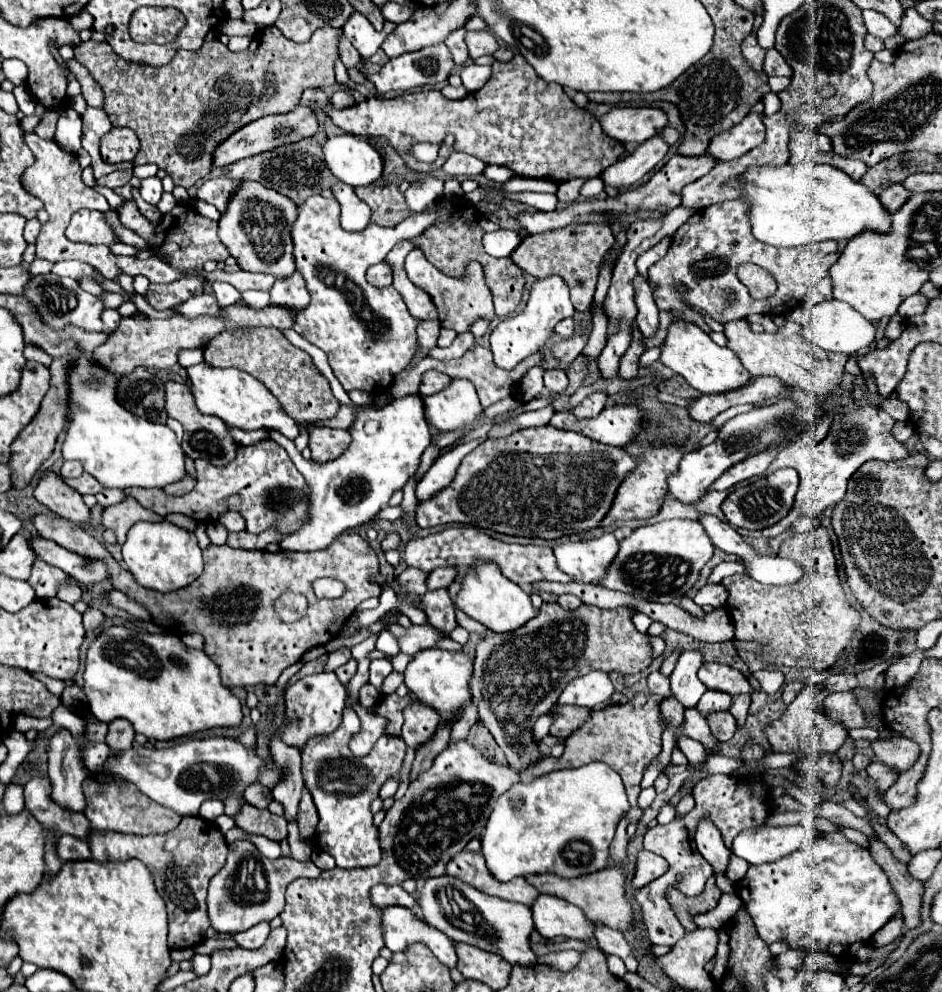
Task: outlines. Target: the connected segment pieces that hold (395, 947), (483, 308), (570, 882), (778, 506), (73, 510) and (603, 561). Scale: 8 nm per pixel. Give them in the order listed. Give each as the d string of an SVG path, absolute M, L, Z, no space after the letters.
M390 905L382 909L382 937L390 951L404 951L408 945L424 943L444 965L456 967L452 941L406 907Z
M412 249L406 257L406 273L410 277L410 281L414 281L414 285L422 287L424 291L430 293L438 315L440 315L440 323L446 329L454 329L458 333L470 331L470 325L478 319L492 319L494 317L494 305L492 305L492 295L490 289L484 283L484 275L482 275L482 267L478 261L470 261L464 269L462 277L450 277L446 273L442 273L440 269L436 269L420 249Z
M606 867L598 873L590 873L590 875L578 877L578 879L576 877L574 879L558 877L556 873L538 873L538 875L530 875L524 879L530 885L534 885L540 893L550 893L550 895L562 897L562 899L570 901L572 905L580 907L590 921L600 921L618 931L626 931L632 923L632 907L624 897L624 871L620 867Z
M778 469L768 477L760 477L740 489L734 489L722 503L722 513L726 515L728 523L734 527L746 529L764 529L788 515L794 505L794 495L798 491L800 477L794 469Z
M46 471L40 477L34 489L34 497L64 519L70 519L80 525L88 523L90 509L84 505L82 495L76 489L70 489L70 485L66 485L64 479L52 471Z
M612 533L584 539L580 535L554 547L558 567L578 583L598 583L606 567L618 553L618 541Z

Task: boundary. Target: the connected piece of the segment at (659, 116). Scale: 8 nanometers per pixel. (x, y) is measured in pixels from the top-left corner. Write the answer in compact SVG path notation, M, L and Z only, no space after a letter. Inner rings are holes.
M614 107L600 117L602 131L622 143L644 143L668 125L666 113L652 107Z

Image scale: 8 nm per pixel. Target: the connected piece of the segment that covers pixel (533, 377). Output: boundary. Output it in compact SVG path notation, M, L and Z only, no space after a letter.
M532 367L526 375L524 375L524 379L522 379L522 387L520 387L520 395L518 395L518 399L520 401L530 401L530 399L534 399L536 395L540 395L540 391L544 389L544 373L546 373L546 369L544 367Z

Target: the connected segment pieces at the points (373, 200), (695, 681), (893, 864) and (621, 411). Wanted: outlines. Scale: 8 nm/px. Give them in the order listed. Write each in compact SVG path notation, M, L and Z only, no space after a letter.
M396 185L390 187L358 187L356 195L372 209L372 223L398 225L408 217L404 195Z
M684 651L670 675L670 697L678 699L684 707L696 707L698 699L706 691L696 671L702 665L702 655L698 651Z
M876 835L868 837L868 851L870 851L870 855L874 855L874 859L882 867L882 871L888 875L888 879L900 899L902 915L904 915L904 931L916 927L920 923L918 909L922 903L922 881L914 879L908 873L906 863L896 859L894 853Z
M618 403L604 409L598 417L577 418L572 411L558 411L550 420L550 425L588 435L600 443L624 447L628 439L640 429L642 411L632 403Z

